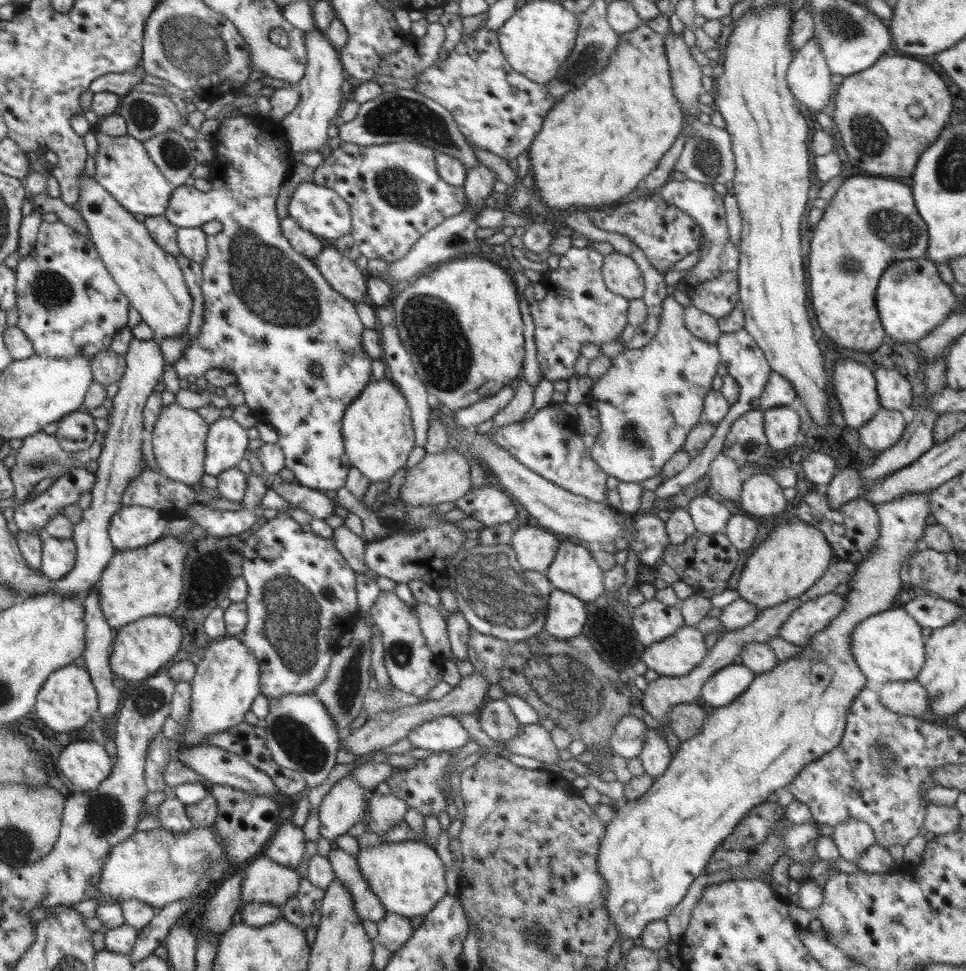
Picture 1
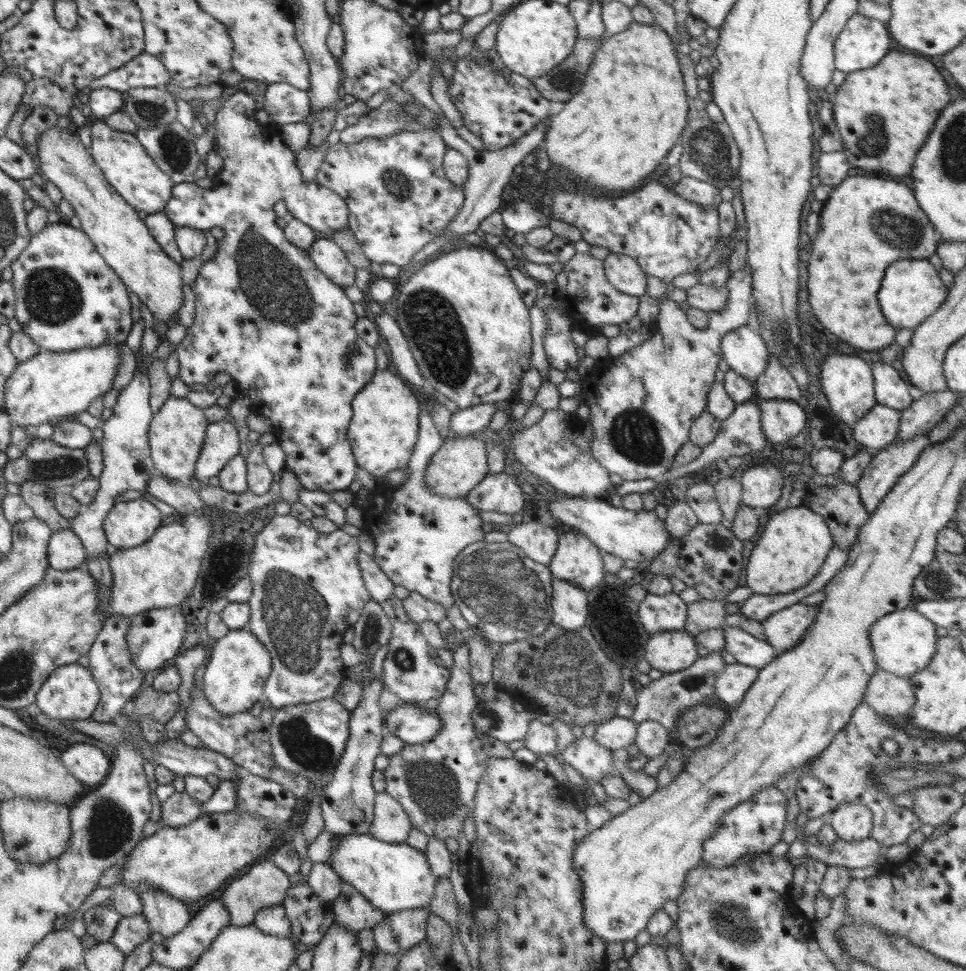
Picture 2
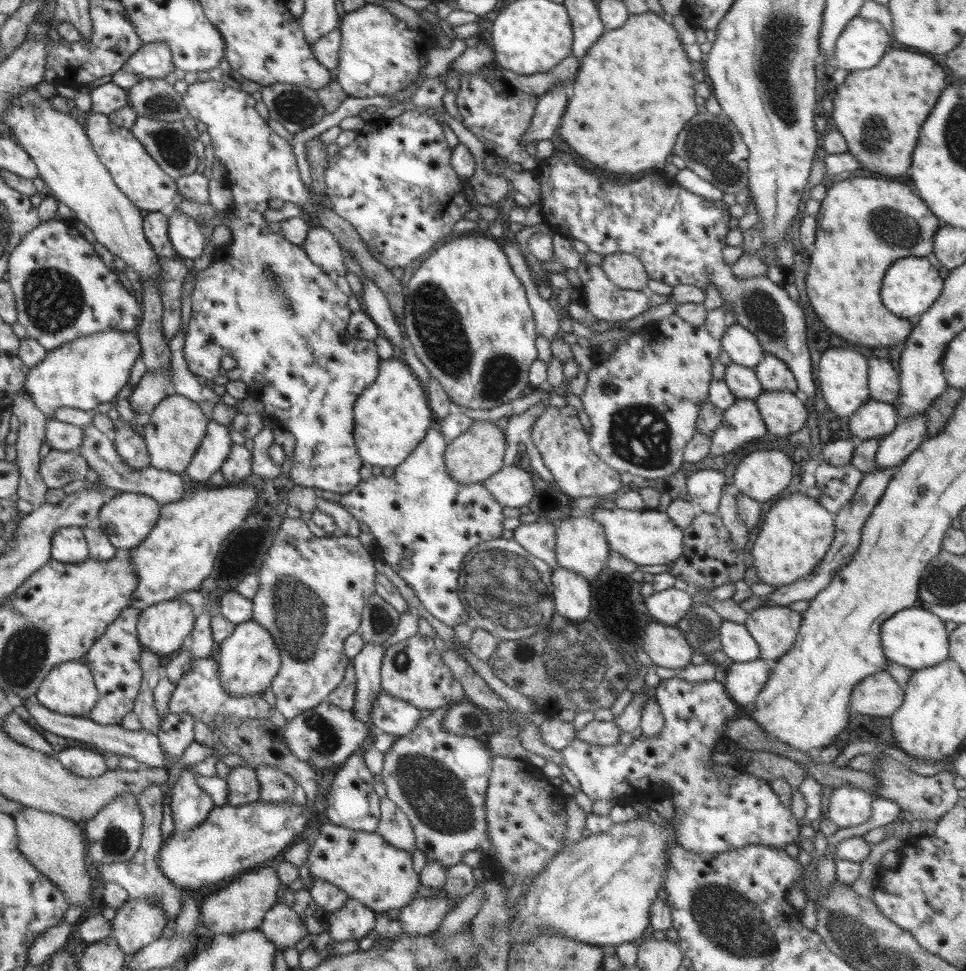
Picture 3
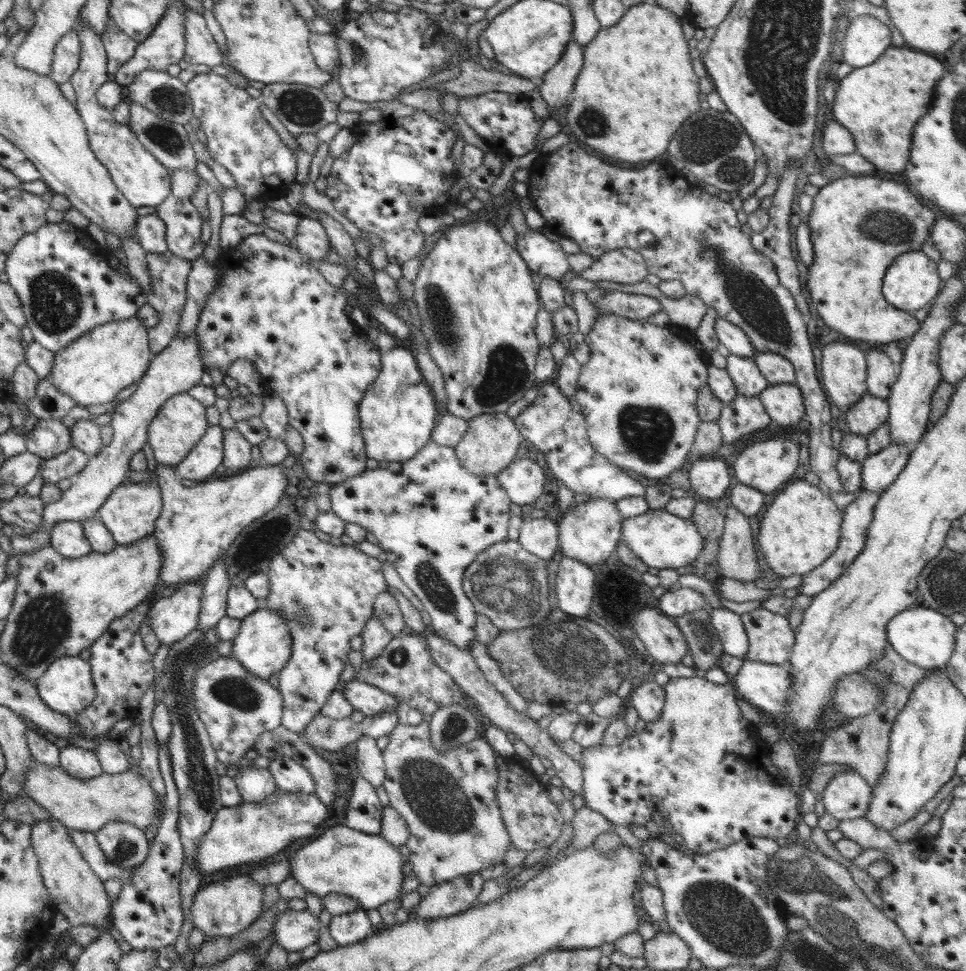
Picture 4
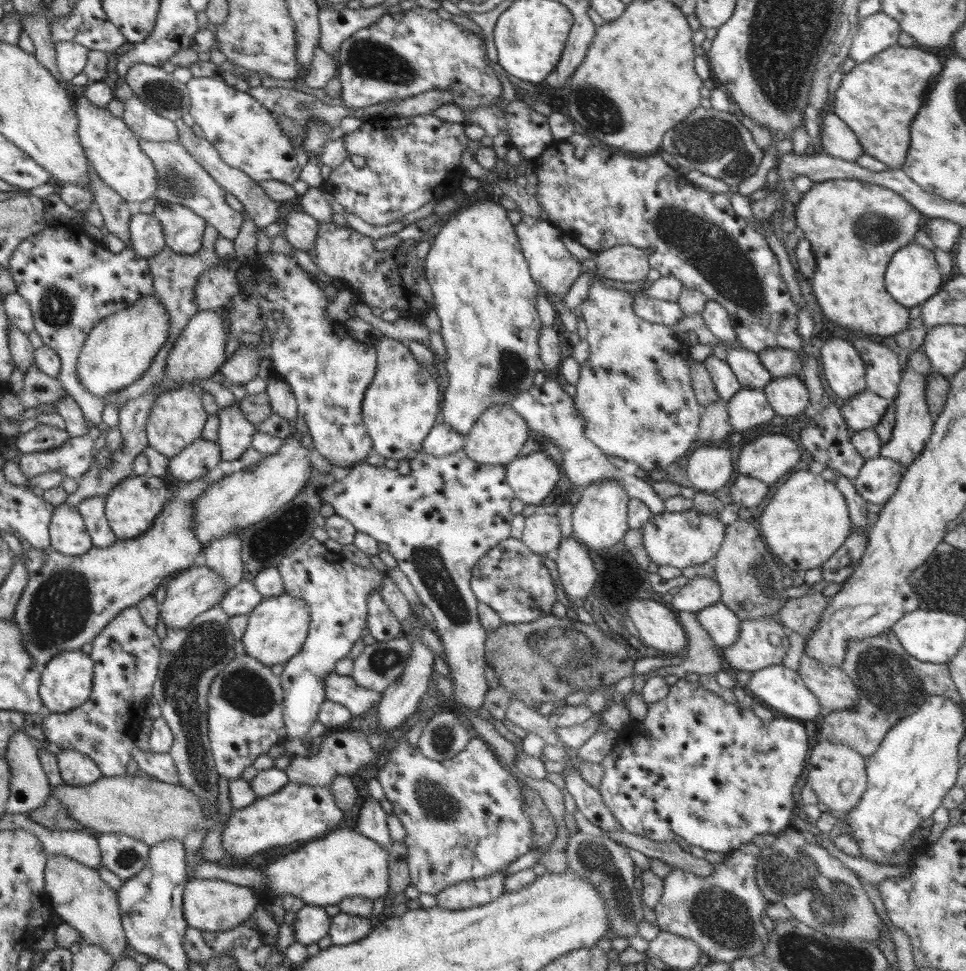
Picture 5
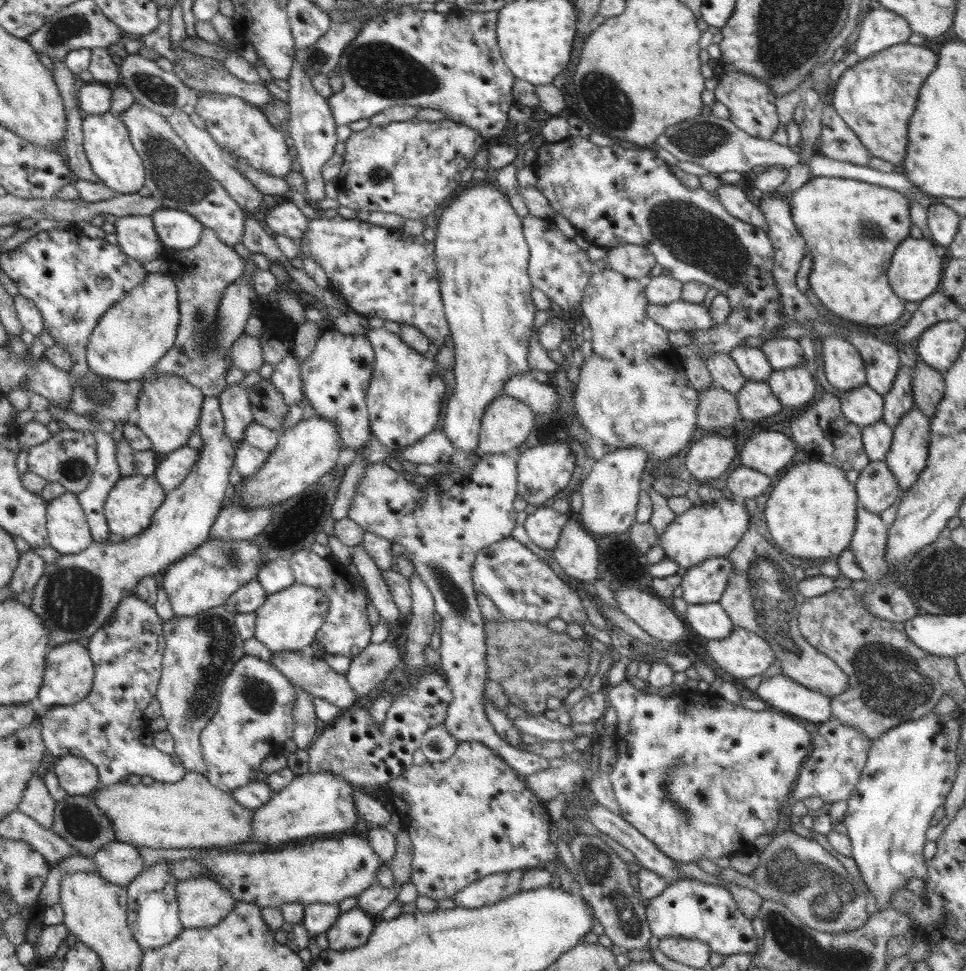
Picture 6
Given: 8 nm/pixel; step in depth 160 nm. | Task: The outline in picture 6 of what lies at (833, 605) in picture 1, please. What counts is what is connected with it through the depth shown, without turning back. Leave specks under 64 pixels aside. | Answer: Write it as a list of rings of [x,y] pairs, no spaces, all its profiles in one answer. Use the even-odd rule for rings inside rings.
[[[735,626],[726,638],[708,639],[705,646],[712,660],[724,672],[743,681],[758,674],[763,675],[775,660],[771,644],[755,632],[742,627]]]

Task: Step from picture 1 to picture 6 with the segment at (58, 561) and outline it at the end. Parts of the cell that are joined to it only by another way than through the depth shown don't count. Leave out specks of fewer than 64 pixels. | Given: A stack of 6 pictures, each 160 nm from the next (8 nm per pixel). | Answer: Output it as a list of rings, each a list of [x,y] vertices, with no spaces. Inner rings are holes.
[[[66,491],[47,502],[49,545],[62,555],[78,554],[93,541],[86,516],[76,498],[76,495]]]

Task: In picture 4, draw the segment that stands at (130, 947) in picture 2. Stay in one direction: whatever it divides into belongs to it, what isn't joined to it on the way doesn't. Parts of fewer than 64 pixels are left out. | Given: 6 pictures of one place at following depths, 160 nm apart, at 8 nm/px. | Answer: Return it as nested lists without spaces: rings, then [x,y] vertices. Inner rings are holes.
[[[165,740],[159,747],[159,767],[165,782],[163,813],[159,819],[148,856],[132,871],[128,882],[111,903],[111,924],[120,932],[132,951],[164,951],[178,941],[182,931],[183,910],[179,878],[183,867],[183,846],[178,832],[179,792],[173,779],[172,763]]]

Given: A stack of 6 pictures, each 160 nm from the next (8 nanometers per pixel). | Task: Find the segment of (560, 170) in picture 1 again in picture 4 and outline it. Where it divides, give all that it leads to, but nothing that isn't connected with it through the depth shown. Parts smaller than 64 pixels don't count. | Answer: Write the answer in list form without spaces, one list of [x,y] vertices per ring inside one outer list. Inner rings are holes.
[[[638,4],[627,8],[615,26],[603,27],[583,48],[583,67],[576,77],[573,100],[566,112],[568,128],[581,144],[630,164],[666,158],[668,145],[676,130],[691,114],[701,110],[699,77],[692,70],[691,48],[684,36],[681,19],[658,5]]]

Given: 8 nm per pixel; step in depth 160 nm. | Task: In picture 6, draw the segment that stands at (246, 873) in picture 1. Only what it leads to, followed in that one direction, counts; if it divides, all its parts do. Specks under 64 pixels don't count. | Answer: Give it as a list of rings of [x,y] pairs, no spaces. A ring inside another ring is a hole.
[[[208,877],[176,881],[179,918],[184,929],[216,926],[238,900]]]

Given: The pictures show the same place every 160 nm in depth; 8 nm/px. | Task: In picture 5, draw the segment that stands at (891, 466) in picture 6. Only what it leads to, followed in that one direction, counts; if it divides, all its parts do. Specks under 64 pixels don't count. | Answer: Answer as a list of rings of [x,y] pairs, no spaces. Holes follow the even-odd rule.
[[[921,348],[915,350],[907,362],[907,366],[902,370],[899,393],[895,398],[895,425],[888,442],[882,444],[880,448],[880,457],[890,458],[890,460],[900,463],[904,468],[910,467],[910,464],[916,456],[920,455],[922,449],[933,431],[933,421],[929,413],[926,402],[926,379],[934,372],[931,362]]]

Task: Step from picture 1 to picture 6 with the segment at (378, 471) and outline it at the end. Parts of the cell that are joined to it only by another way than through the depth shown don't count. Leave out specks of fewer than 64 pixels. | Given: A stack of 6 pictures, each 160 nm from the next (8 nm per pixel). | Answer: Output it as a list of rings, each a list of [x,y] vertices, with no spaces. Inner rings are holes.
[[[384,327],[368,329],[365,335],[375,354],[368,395],[365,398],[371,431],[379,443],[390,450],[397,451],[412,446],[436,430],[446,392],[444,369],[435,362],[432,355],[420,354],[399,335]]]

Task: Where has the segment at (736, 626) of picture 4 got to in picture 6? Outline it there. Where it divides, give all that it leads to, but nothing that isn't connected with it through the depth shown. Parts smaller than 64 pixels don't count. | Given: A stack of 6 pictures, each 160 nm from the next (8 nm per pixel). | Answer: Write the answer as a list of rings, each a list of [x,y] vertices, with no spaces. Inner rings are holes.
[[[719,602],[687,605],[683,619],[700,636],[710,640],[720,640],[730,636],[735,627]]]

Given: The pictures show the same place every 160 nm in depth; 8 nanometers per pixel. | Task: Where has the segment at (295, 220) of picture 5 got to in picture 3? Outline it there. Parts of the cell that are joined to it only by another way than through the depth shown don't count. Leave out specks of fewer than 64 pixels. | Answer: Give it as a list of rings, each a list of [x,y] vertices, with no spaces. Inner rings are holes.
[[[311,223],[302,248],[314,264],[333,278],[348,274],[343,250],[334,239],[334,235],[324,227]]]

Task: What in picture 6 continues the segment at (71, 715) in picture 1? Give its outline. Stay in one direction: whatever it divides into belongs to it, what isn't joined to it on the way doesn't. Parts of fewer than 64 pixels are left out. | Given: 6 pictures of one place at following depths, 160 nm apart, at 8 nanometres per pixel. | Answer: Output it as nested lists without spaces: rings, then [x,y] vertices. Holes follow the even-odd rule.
[[[78,641],[48,647],[45,659],[43,683],[36,698],[38,707],[51,709],[57,706],[68,706],[82,700],[91,692],[95,675],[94,663],[90,658],[88,649]]]

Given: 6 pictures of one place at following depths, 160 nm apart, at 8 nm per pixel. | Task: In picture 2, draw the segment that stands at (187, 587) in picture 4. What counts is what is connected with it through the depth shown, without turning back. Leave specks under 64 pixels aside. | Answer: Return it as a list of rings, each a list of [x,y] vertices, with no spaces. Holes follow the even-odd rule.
[[[174,608],[150,609],[130,618],[126,640],[132,662],[143,672],[162,669],[168,660],[177,655],[186,632],[186,621]]]

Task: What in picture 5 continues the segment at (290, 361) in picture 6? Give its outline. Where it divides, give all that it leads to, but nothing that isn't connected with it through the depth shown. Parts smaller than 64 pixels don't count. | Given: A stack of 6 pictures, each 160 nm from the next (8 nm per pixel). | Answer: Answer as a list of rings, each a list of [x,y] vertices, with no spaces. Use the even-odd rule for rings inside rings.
[[[276,375],[267,380],[266,389],[274,413],[288,419],[290,424],[297,420],[297,400],[287,382]]]

